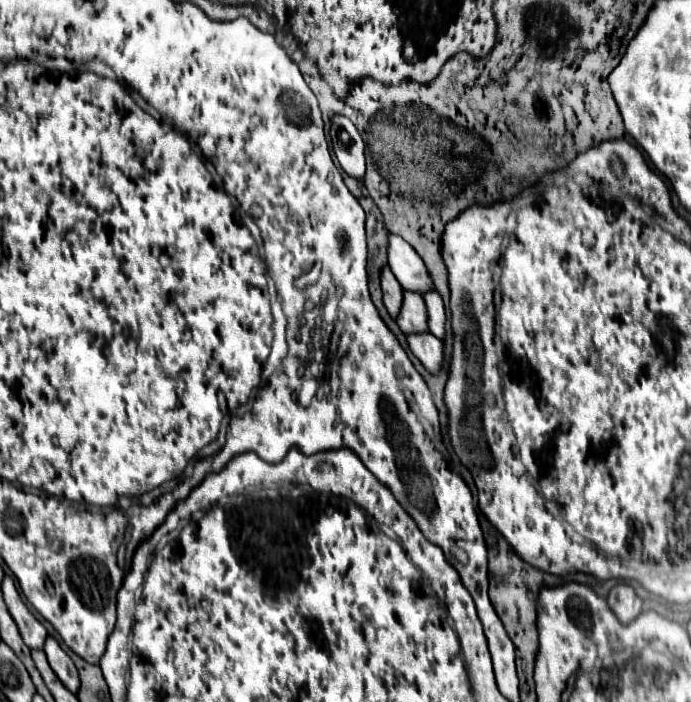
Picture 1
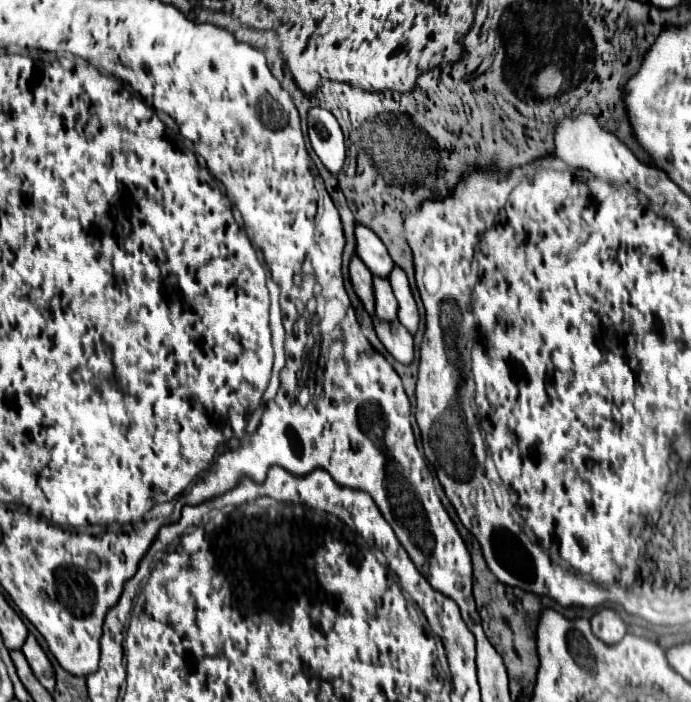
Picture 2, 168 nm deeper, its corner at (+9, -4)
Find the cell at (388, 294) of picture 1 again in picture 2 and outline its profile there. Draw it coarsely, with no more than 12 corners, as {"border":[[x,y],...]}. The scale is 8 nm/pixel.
{"border":[[358,256],[350,258],[348,274],[354,294],[374,314],[372,274]]}

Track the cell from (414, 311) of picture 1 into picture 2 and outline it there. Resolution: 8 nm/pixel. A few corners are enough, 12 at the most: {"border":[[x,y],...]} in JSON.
{"border":[[372,278],[376,316],[396,320],[396,298],[388,280]]}

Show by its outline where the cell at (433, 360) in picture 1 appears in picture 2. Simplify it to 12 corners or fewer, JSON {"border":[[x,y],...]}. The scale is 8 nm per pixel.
{"border":[[376,316],[374,330],[402,364],[414,358],[414,340],[400,322]]}

